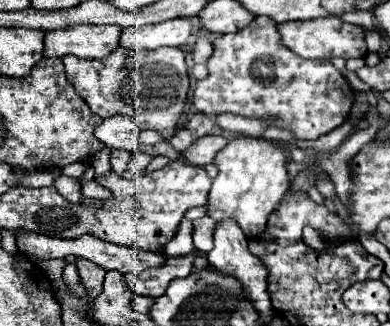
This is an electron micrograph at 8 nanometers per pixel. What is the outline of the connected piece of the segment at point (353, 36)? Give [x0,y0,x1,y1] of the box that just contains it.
[278,17,368,59]

